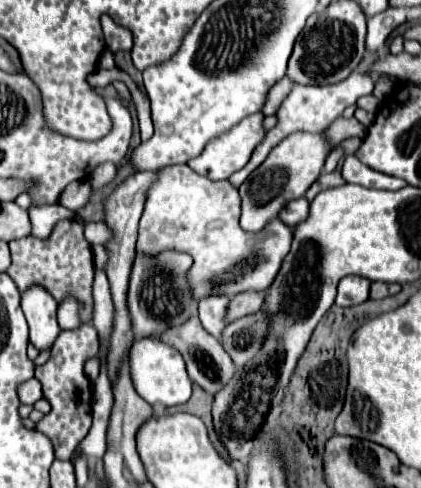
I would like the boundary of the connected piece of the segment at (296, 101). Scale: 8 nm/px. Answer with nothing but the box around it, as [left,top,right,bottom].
[228,73,374,187]

